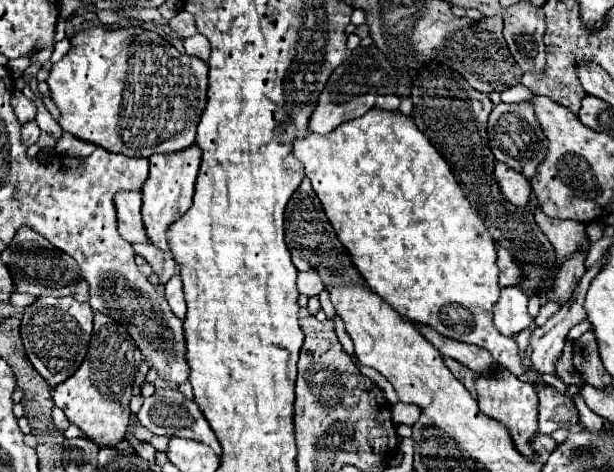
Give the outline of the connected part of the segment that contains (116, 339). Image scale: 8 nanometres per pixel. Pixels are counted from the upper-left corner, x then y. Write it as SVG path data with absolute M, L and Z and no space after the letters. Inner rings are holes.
M94 313L94 333L90 341L90 351L78 371L54 389L56 407L60 407L68 421L76 425L98 447L116 447L124 441L124 435L128 431L128 403L132 399L132 385L140 361L142 353L138 351L134 339L130 339L126 327L106 317L104 313Z

